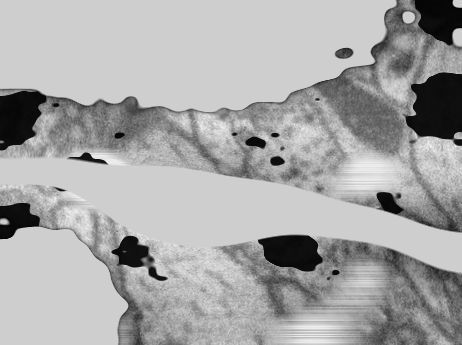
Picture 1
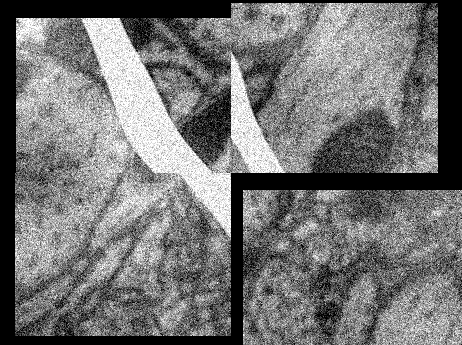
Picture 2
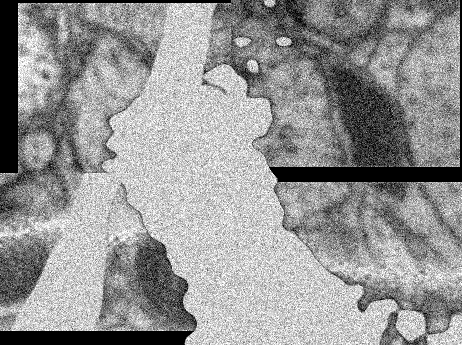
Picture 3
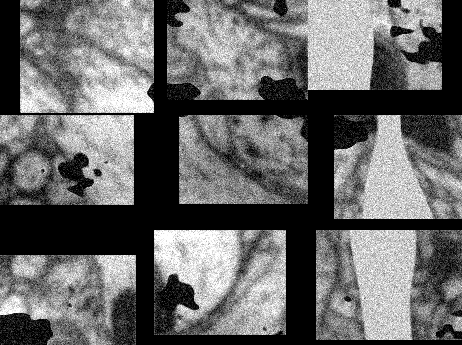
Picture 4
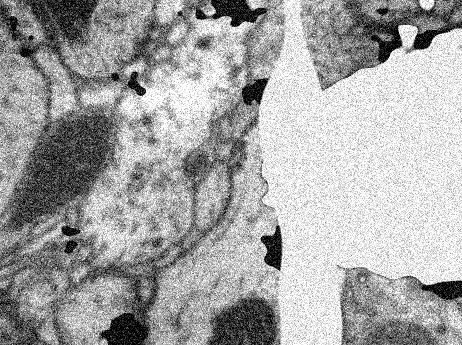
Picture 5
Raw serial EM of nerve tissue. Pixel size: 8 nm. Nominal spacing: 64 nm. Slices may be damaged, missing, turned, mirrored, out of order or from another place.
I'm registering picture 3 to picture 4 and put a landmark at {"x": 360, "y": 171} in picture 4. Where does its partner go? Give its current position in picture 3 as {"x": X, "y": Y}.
{"x": 345, "y": 214}

